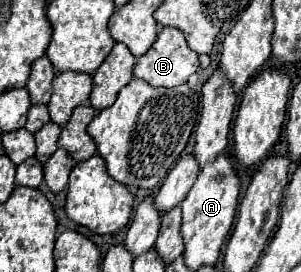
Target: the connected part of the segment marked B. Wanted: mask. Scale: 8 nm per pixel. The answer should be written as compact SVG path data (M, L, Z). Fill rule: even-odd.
M162 27L154 45L142 57L136 59L134 75L138 79L144 79L146 83L150 83L152 87L176 87L176 85L186 83L188 77L192 73L196 73L198 69L200 69L198 53L188 47L186 37L182 35L182 31L178 31L176 27Z

